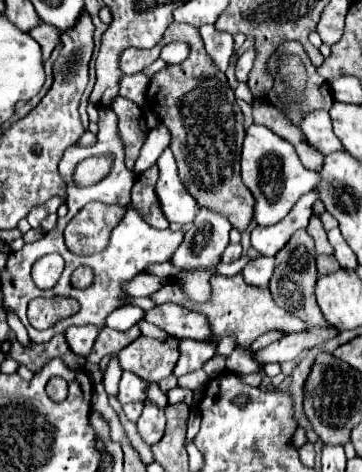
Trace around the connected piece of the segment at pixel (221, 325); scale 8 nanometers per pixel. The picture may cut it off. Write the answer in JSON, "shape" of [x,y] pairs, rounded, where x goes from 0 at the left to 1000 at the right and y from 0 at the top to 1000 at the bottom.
{"shape":[[[649,581],[649,585],[594,585],[583,593],[583,606],[588,606],[588,631],[583,640],[566,640],[566,644],[533,644],[533,640],[517,640],[517,631],[506,631],[506,619],[494,614],[489,602],[478,606],[456,606],[434,619],[423,619],[412,631],[445,648],[456,640],[478,640],[478,644],[494,644],[494,648],[522,648],[528,657],[561,665],[572,678],[577,678],[577,691],[583,691],[583,703],[599,712],[599,716],[616,716],[616,712],[633,712],[633,708],[649,708],[655,712],[655,729],[677,729],[688,733],[699,720],[710,720],[721,708],[765,695],[765,699],[782,699],[793,708],[804,703],[831,703],[843,695],[843,686],[793,665],[782,653],[771,653],[743,614],[704,614],[704,606],[682,606],[671,597],[671,585],[666,581]]]}

